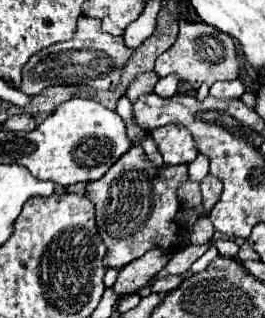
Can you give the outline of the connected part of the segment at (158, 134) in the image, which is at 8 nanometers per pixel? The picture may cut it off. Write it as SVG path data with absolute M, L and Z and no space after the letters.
M166 125L166 127L154 129L150 135L162 153L164 163L168 163L168 165L190 163L198 155L196 141L186 127Z

